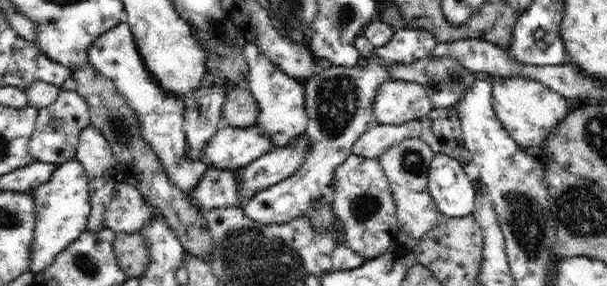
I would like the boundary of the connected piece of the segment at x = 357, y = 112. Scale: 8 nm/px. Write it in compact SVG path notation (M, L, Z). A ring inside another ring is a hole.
M404 27L396 30L385 46L374 47L371 56L362 56L356 66L331 66L306 79L303 82L305 112L308 116L305 131L308 136L306 159L294 175L272 187L267 187L266 191L258 191L254 199L243 204L241 209L244 210L244 216L262 225L289 223L304 216L313 205L313 201L324 194L333 179L336 166L352 154L354 141L376 126L372 103L378 87L390 80L392 65L408 65L432 56L432 51L438 43L436 36L430 31Z

